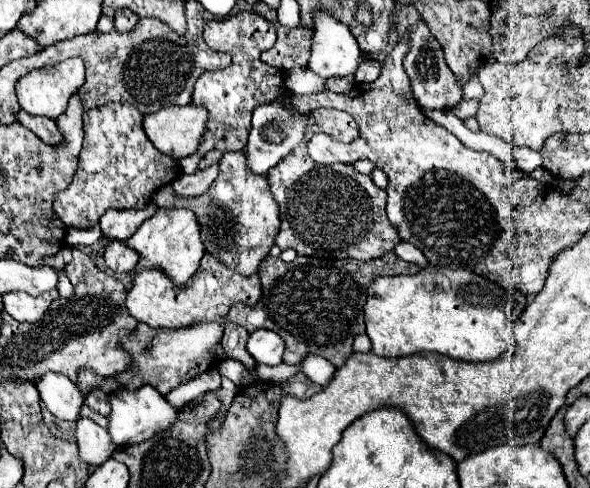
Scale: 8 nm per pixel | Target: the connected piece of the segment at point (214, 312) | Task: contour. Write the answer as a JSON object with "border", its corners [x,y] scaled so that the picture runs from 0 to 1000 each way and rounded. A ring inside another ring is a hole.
{"border":[[[347,520],[327,578],[310,586],[293,582],[290,570],[273,549],[253,549],[225,566],[225,590],[219,594],[212,627],[232,660],[246,660],[256,672],[310,672],[324,668],[331,656],[375,656],[388,631],[402,619],[436,623],[442,615],[439,561],[408,566],[402,553],[385,549],[368,525]],[[256,561],[256,570],[253,570]],[[256,574],[256,578],[253,578]]]}

